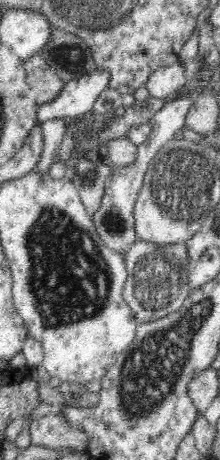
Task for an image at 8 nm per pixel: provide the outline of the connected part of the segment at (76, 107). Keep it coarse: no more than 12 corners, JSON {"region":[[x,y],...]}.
{"region":[[96,69],[64,82],[54,100],[37,105],[38,122],[88,117],[107,89]]}

